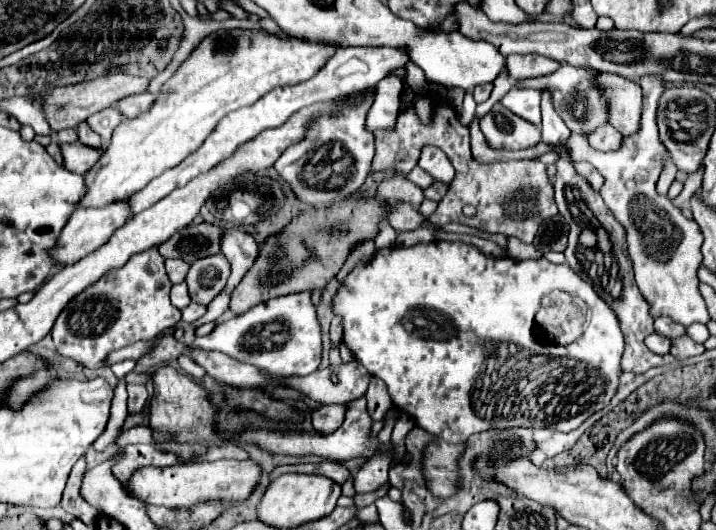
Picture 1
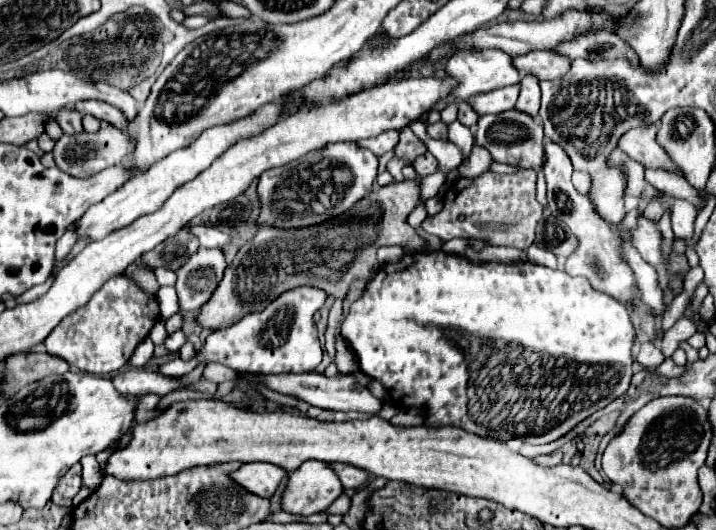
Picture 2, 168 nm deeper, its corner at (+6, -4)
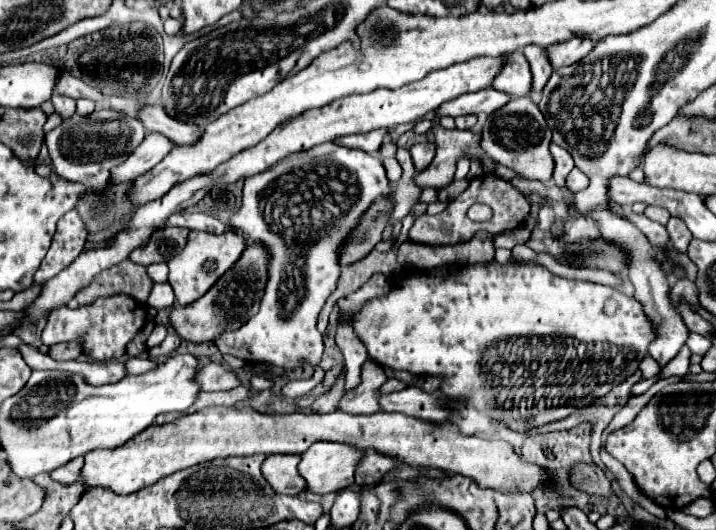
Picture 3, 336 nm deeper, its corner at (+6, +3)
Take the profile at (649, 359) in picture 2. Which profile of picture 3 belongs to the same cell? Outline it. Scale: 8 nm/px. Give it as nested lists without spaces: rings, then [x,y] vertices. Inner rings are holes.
[[[647,354],[645,360],[641,360],[641,374],[643,374],[643,380],[647,378],[653,378],[659,374],[661,368],[657,368],[657,364],[653,364],[653,358]]]

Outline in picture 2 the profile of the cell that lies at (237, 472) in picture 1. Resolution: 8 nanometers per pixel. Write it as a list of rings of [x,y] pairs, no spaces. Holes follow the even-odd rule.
[[[245,463],[237,471],[229,473],[237,485],[259,497],[271,497],[285,475],[285,469],[273,467],[271,463]]]

